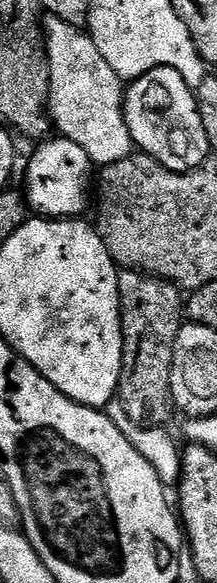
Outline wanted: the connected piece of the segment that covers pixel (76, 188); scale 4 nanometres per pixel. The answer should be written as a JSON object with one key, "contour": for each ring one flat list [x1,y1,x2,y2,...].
{"contour":[[57,139,58,141,46,141,43,140,41,144,42,146,39,147,38,150,35,151,34,154,30,157,30,162,26,165,26,193,24,192,24,201,27,206,31,210,33,208,36,212,35,214,41,215,43,218,46,219,78,219,83,216,82,212,87,212,88,209,88,201,86,205,86,167,88,168,87,162,84,160,84,156,82,154,82,150,78,149,71,141,65,139]]}

